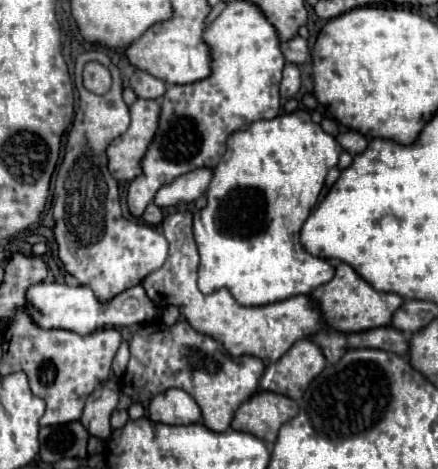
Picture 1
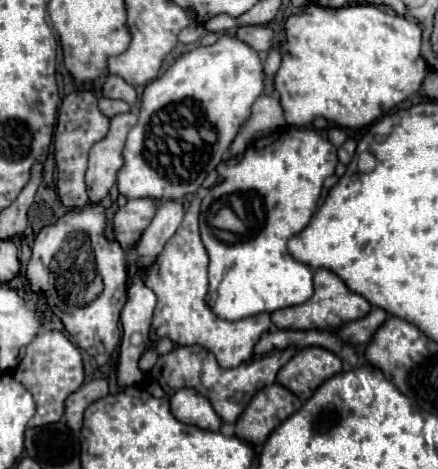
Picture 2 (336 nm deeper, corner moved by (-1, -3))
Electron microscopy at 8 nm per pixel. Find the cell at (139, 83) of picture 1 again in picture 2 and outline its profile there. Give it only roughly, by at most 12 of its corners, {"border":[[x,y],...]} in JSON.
{"border":[[108,76],[102,94],[134,104],[136,88],[120,76]]}

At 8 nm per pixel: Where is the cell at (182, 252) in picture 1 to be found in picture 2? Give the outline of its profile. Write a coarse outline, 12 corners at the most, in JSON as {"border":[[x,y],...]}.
{"border":[[206,188],[150,268],[152,326],[222,368],[252,358],[270,314],[228,322],[206,304]]}

